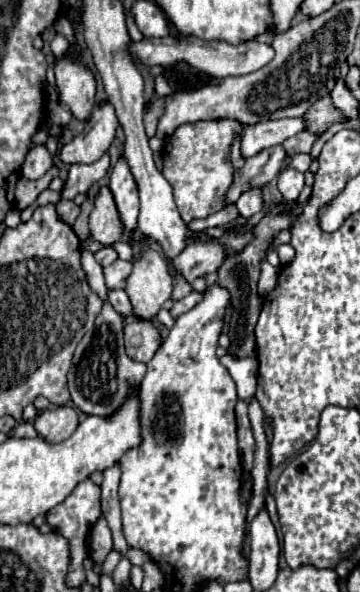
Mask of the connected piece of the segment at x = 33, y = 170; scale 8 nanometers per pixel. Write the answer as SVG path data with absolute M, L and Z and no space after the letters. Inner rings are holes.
M30 145L24 163L22 163L22 177L26 179L40 179L50 167L54 165L54 159L50 155L50 151L46 149L46 145Z

